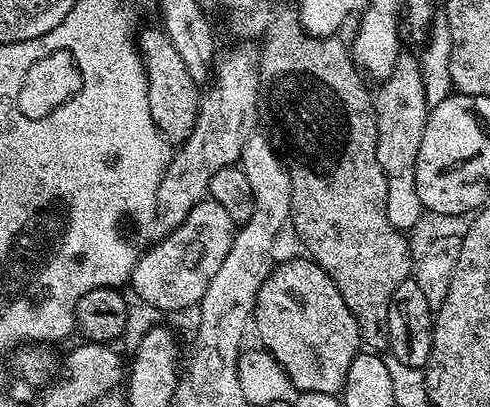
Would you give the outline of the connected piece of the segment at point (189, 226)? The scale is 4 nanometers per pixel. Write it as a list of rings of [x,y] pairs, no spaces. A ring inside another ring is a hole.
[[[212,200],[195,204],[179,228],[157,240],[161,242],[138,257],[131,275],[133,294],[162,312],[196,307],[203,292],[207,292],[207,284],[211,284],[215,272],[219,272],[219,267],[223,265],[234,233],[235,223],[231,216],[227,216],[223,204]]]

